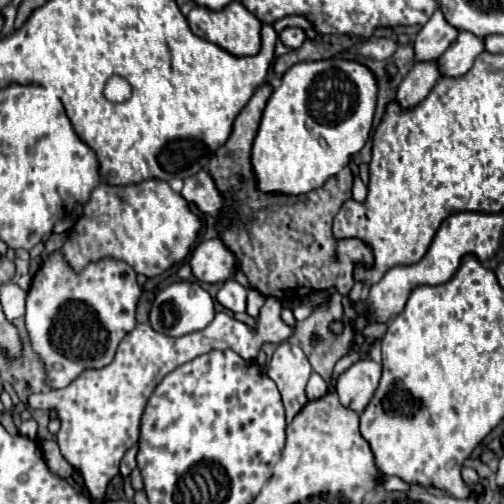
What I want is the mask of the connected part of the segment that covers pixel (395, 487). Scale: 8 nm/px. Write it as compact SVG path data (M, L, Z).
M384 477L384 489L388 489L388 491L406 491L410 487L412 485L400 477Z

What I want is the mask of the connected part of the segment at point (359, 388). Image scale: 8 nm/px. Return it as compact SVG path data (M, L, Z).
M362 359L340 373L336 379L336 393L340 397L340 403L356 413L362 413L378 387L380 371L380 363L372 359Z

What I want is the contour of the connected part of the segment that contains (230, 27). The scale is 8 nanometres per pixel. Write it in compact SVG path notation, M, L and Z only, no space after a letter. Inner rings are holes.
M232 1L228 3L224 9L220 11L212 11L206 7L194 7L188 13L188 23L194 35L216 43L218 47L226 49L228 53L236 55L236 57L244 57L244 55L254 55L260 51L260 29L262 23L240 3L240 1Z

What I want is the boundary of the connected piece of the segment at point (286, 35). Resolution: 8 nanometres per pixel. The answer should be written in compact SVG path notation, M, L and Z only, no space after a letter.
M288 27L284 29L280 35L280 41L288 47L288 49L298 49L304 41L306 41L306 35L302 29L296 29L296 27Z

